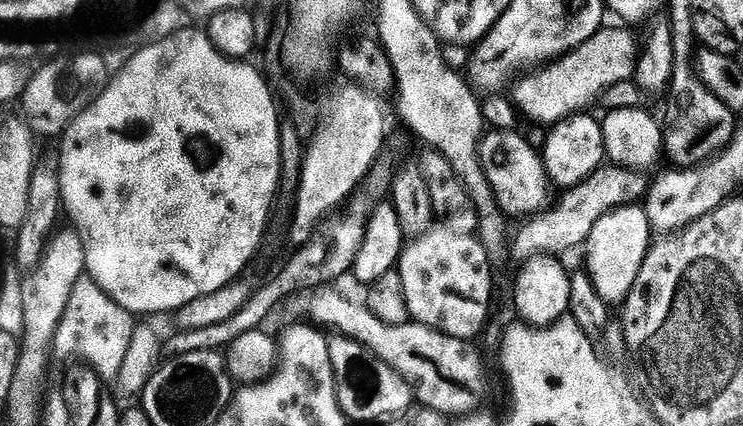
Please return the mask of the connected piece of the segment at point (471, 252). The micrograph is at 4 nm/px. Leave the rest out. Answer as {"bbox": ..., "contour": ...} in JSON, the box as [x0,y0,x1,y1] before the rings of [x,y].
{"bbox":[398,226,492,341],"contour":[[[433,226],[426,235],[413,239],[403,249],[398,263],[409,317],[459,340],[475,341],[492,308],[490,263],[488,252],[476,236],[454,234],[449,228]]]}

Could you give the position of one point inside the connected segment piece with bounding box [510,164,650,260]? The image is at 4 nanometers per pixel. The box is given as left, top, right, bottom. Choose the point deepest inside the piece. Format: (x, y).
(568, 225)

